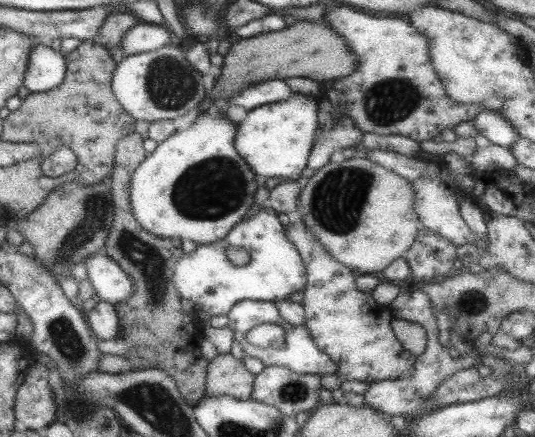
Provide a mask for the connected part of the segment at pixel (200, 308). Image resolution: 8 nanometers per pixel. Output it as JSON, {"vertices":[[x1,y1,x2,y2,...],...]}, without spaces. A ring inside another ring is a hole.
{"vertices":[[263,205,257,214,240,221,236,227,233,227,225,238,211,244,202,244,192,252,183,253,176,260,173,279,180,296,192,300,195,304,197,314,210,318,227,315,230,309,242,300,279,302,288,299,291,294,306,288,308,274,298,249,288,239,286,226,273,208],[226,248,244,248,250,253,250,260,244,266,236,266,226,256]]}

